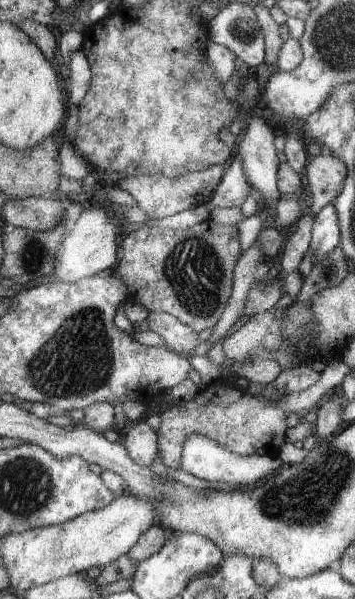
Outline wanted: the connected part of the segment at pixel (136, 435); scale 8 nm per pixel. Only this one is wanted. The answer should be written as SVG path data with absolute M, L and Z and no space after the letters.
M144 419L126 427L125 439L121 443L129 457L140 466L151 466L160 453L158 435Z

